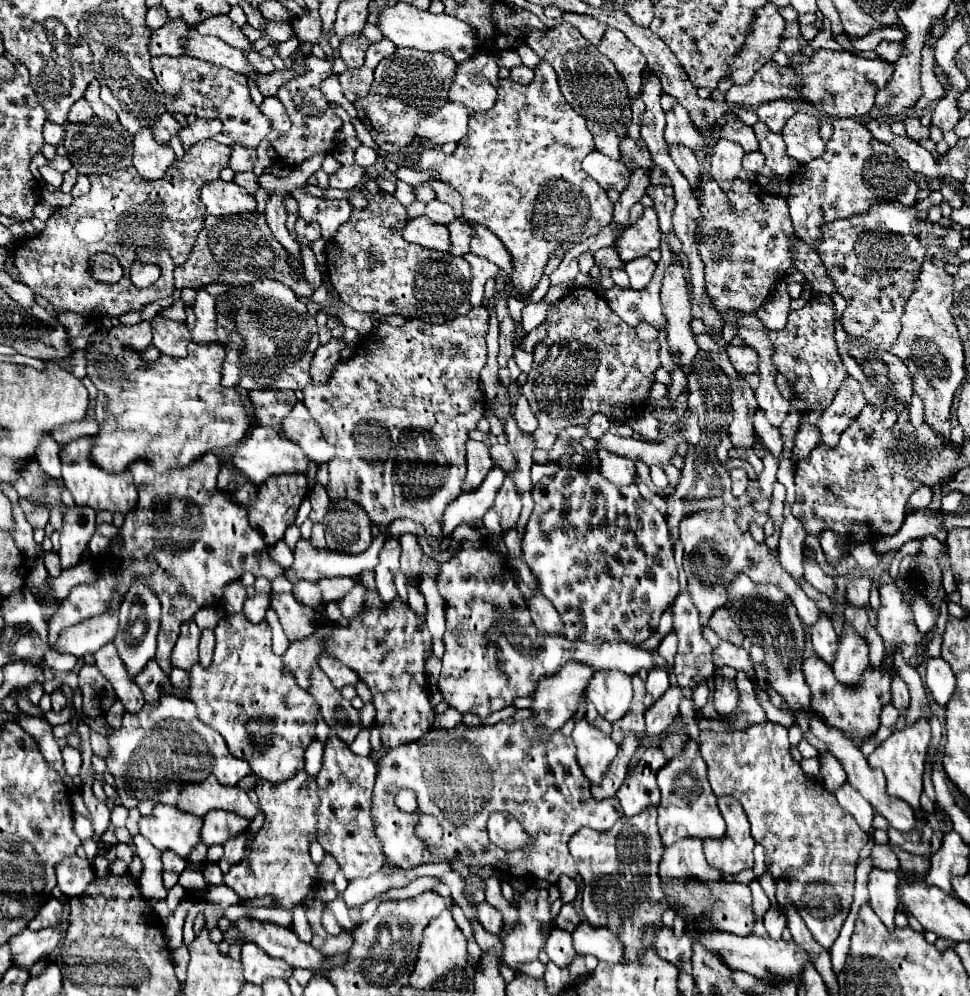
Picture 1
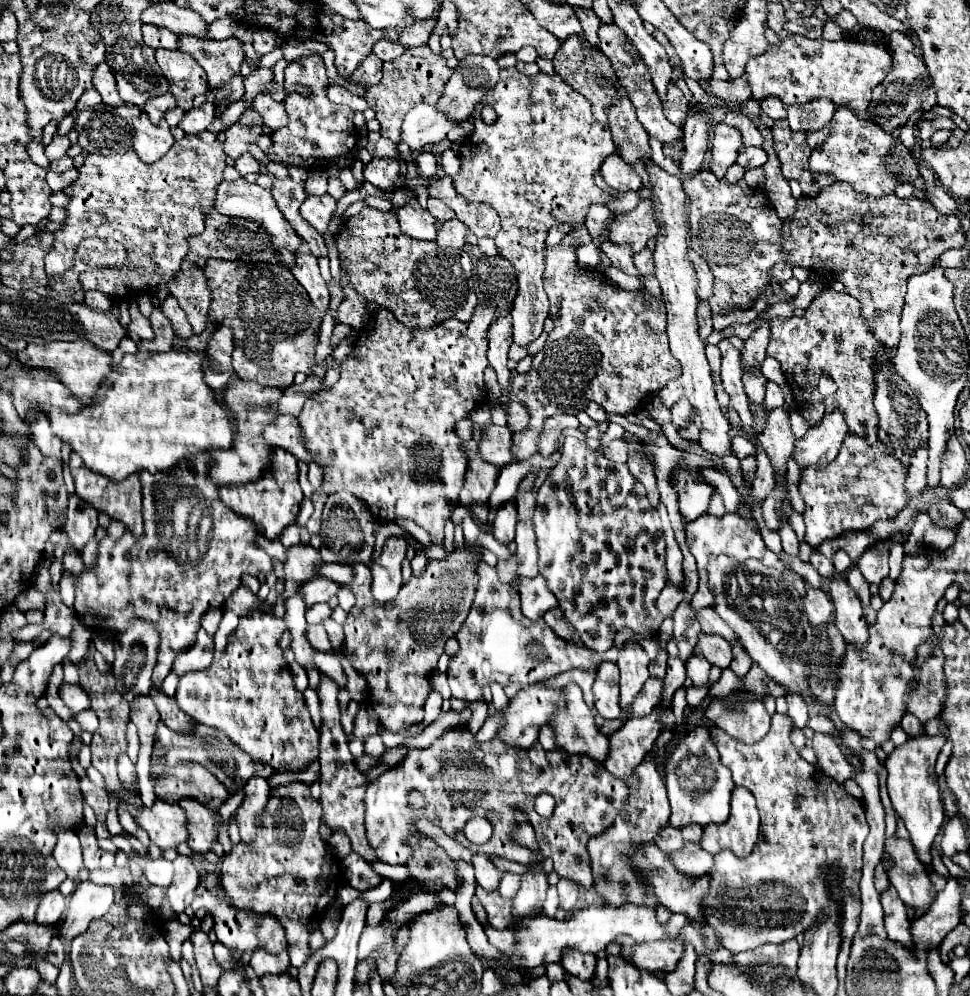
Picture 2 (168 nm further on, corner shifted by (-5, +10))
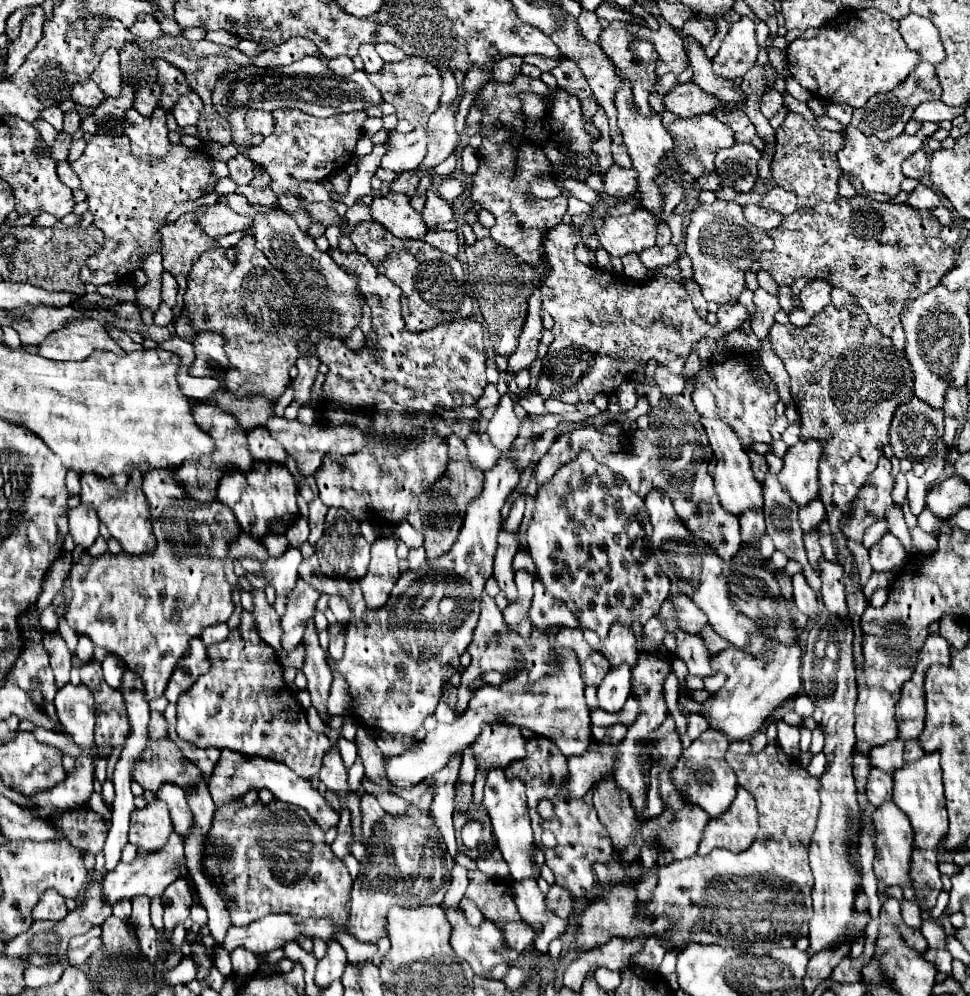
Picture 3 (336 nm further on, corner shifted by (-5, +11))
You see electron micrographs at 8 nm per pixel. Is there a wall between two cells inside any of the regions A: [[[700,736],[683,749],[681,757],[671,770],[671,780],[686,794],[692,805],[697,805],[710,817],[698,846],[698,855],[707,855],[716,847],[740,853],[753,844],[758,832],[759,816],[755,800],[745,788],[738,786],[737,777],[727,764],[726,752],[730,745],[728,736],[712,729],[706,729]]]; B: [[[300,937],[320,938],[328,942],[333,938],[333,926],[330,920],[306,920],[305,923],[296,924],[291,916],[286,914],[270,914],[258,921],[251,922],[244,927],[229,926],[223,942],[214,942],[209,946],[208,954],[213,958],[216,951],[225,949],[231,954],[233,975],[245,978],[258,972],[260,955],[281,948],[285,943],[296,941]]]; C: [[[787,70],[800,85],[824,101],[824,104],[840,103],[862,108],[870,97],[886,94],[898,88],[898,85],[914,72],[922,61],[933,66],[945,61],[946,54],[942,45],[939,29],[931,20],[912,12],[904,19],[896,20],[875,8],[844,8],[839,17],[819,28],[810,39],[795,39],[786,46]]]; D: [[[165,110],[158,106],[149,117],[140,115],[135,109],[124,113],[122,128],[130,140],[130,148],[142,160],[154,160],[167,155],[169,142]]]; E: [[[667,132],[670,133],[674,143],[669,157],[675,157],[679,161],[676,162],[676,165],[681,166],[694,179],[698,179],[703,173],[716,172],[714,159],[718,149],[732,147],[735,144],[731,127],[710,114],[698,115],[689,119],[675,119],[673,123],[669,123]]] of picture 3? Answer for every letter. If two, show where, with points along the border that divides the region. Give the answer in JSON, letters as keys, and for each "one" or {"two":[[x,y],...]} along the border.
{"A":{"two":[[739,787],[735,791],[729,807],[719,816],[710,818]]},"B":{"two":[[230,953],[237,946],[242,946],[259,955]]},"C":{"two":[[899,20],[898,30],[904,42],[922,60]]},"D":"one","E":"one"}

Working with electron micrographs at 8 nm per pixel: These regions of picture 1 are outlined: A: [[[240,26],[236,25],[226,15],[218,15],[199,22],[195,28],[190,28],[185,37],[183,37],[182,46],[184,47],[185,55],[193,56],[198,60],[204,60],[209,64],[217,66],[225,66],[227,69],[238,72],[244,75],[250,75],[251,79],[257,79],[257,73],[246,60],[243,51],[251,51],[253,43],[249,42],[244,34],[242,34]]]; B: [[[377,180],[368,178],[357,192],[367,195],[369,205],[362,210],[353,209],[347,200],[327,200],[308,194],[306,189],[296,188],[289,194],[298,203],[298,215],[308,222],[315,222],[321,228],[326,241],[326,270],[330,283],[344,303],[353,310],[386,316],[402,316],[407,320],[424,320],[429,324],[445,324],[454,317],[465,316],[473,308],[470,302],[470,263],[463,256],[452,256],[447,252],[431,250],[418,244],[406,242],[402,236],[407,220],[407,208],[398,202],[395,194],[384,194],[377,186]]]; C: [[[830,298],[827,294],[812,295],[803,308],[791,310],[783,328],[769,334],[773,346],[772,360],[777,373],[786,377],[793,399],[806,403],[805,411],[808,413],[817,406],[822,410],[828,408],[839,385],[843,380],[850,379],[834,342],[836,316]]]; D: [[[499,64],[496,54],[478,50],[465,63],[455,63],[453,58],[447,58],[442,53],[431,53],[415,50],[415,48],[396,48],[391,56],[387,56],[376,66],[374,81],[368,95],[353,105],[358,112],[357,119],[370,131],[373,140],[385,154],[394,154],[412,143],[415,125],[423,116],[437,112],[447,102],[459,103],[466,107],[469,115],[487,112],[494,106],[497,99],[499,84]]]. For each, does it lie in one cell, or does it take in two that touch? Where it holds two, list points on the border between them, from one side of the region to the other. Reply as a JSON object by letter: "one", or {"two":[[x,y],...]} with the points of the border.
{"A":{"two":[[194,30],[202,34],[211,34],[218,37],[242,51]]},"B":{"two":[[352,208],[349,218],[326,241]]},"C":"one","D":{"two":[[457,63],[447,92],[449,100]]}}

